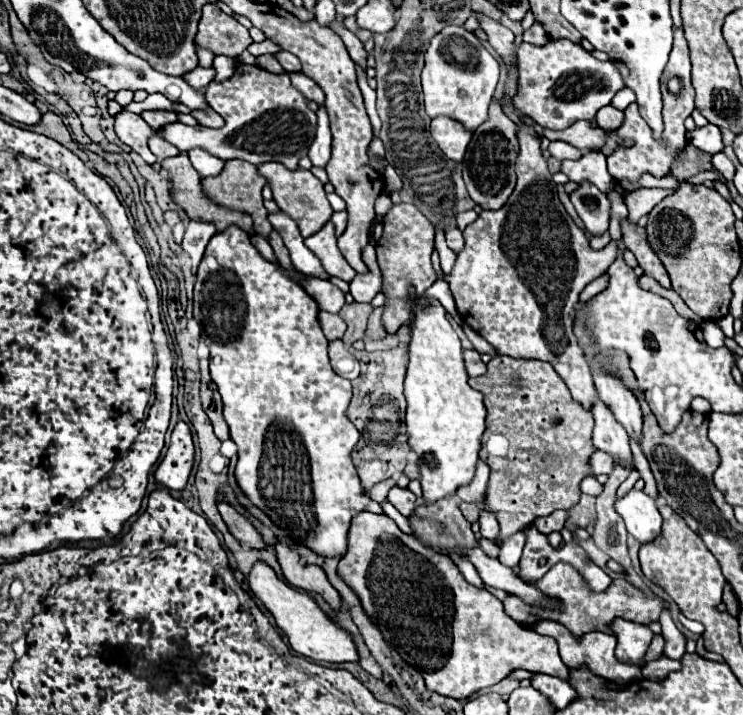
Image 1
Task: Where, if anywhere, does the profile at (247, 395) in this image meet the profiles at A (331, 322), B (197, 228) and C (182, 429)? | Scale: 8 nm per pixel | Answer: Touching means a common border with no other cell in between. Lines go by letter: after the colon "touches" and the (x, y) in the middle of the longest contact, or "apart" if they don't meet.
A: touches (321, 327)
B: touches (205, 250)
C: apart

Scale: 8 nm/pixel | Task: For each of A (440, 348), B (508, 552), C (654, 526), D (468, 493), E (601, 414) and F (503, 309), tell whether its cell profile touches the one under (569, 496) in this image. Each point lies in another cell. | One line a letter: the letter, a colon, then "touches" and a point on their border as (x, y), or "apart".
A: touches (485, 415)
B: touches (511, 535)
C: apart
D: touches (486, 486)
E: touches (592, 430)
F: touches (555, 372)

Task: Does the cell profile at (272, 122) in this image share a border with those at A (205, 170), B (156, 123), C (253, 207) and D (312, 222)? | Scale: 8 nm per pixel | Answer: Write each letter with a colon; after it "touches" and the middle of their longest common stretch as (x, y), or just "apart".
A: touches (207, 152)
B: touches (165, 126)
C: touches (242, 160)
D: touches (279, 163)

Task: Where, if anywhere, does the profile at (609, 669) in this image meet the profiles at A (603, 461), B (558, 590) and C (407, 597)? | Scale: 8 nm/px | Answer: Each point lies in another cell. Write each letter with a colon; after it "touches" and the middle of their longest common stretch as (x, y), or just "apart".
A: apart
B: touches (572, 632)
C: touches (557, 650)

